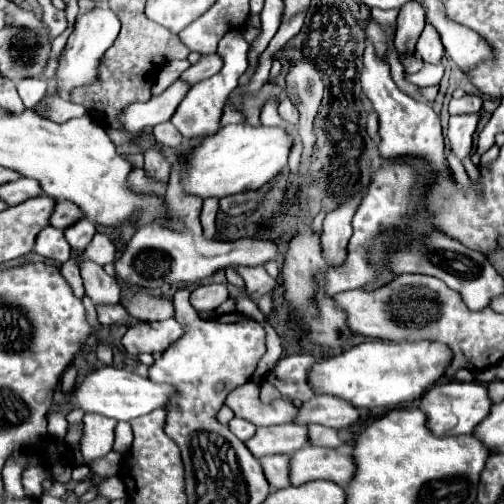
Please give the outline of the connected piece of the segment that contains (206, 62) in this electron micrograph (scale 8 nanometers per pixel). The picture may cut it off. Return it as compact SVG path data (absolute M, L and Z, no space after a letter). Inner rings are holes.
M215 52L215 54L207 54L203 56L197 64L193 64L189 70L185 70L185 74L181 78L185 78L189 84L195 84L195 82L201 82L213 74L217 74L223 66L223 58Z

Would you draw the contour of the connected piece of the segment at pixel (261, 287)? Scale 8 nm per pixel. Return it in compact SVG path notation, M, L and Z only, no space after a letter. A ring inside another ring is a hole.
M231 266L243 280L245 286L249 288L249 294L253 300L259 300L261 294L267 294L275 288L275 280L269 278L267 270L263 266Z

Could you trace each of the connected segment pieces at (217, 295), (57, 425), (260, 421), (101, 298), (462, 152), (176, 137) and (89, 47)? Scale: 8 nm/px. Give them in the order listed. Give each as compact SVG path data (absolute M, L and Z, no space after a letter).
M207 284L207 286L197 286L191 292L191 306L197 312L213 312L217 310L225 300L229 298L227 286L225 284Z
M57 412L57 414L49 416L47 434L49 434L49 436L53 436L53 438L65 438L65 434L67 434L67 422L65 422L65 414Z
M247 382L235 388L227 396L225 405L235 412L235 416L247 418L257 426L285 424L297 416L297 408L287 400L273 400L269 404L261 404L259 384L255 382Z
M81 262L81 278L85 284L87 296L95 306L117 304L119 302L119 284L95 262Z
M481 112L475 114L459 114L459 116L451 116L449 118L449 146L451 150L457 154L457 158L465 158L467 154L471 154L473 148L473 134L477 130Z
M171 122L155 126L153 128L153 136L155 136L155 142L159 146L165 146L165 148L177 148L183 142L183 136L179 134L179 130Z
M99 4L95 10L87 12L87 14L79 14L77 24L73 34L67 40L65 50L59 54L57 62L57 72L55 72L55 84L53 90L57 94L69 94L71 90L79 88L79 86L91 86L93 82L97 82L97 74L99 74L99 60L103 58L105 50L111 48L111 44L115 42L119 34L119 20L117 16L109 10L107 4Z

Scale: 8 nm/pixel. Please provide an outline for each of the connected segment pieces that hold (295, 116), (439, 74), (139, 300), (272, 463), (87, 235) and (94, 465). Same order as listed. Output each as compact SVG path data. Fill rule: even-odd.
M281 94L281 98L279 98L279 116L291 124L299 122L299 110L293 106L293 102L289 102L289 98L285 94Z
M425 64L419 72L408 74L407 80L411 80L417 86L437 86L445 74L445 66L439 64Z
M131 288L121 290L121 304L131 316L143 322L167 320L175 316L175 306L171 298L153 296L149 292L133 292Z
M263 456L261 460L263 472L271 488L287 488L289 486L289 456Z
M87 218L81 222L75 222L73 226L69 226L69 230L65 230L67 242L71 244L73 250L79 250L79 252L83 252L91 244L93 236L95 236L95 226Z
M110 451L106 459L100 458L90 464L91 470L97 475L111 477L120 472L123 458L120 454Z

